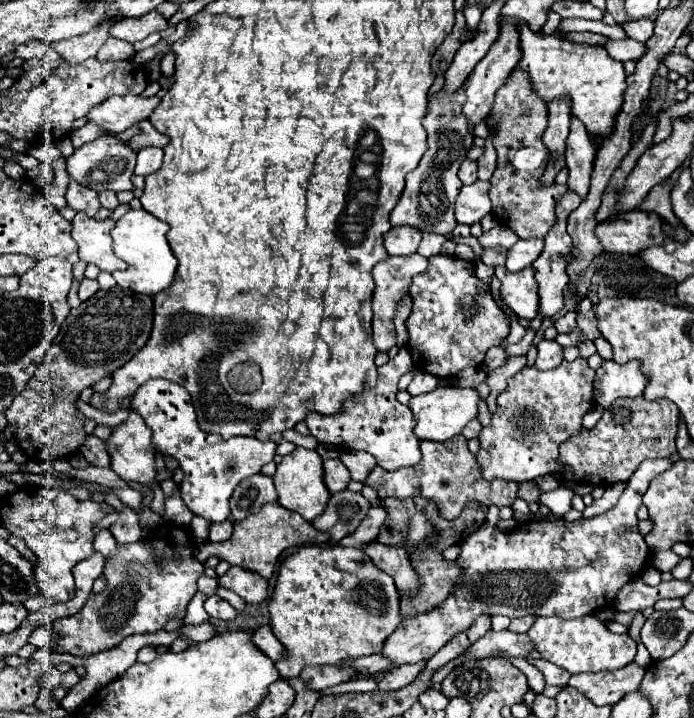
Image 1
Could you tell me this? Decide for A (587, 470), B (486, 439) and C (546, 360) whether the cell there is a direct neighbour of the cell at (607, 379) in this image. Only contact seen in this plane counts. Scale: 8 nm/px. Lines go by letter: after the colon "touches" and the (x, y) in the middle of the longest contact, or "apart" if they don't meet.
A: touches (623, 397)
B: touches (592, 388)
C: apart

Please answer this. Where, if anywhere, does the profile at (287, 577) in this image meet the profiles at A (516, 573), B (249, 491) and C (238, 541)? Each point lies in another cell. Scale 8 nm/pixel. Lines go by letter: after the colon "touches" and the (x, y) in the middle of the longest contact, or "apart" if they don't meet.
A: touches (387, 637)
B: apart
C: touches (312, 543)

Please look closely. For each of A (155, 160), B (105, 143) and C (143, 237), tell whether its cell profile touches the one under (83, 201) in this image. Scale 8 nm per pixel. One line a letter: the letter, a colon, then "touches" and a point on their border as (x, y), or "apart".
A: apart
B: touches (86, 185)
C: apart

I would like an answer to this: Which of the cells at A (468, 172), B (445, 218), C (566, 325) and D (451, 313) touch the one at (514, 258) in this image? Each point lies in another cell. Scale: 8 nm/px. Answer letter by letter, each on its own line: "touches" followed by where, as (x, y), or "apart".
A: apart
B: apart
C: apart
D: apart

